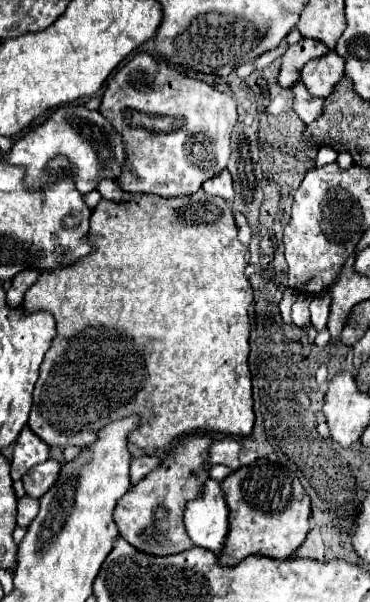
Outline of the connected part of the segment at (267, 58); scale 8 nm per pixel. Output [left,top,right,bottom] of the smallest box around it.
[254,39,288,70]

